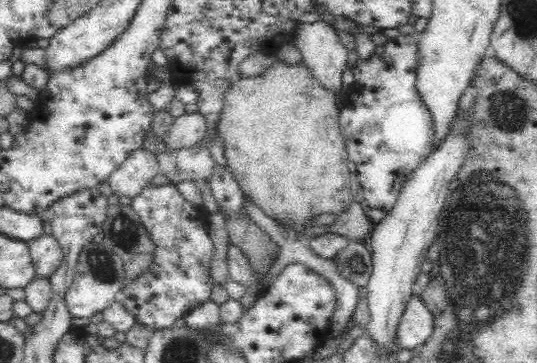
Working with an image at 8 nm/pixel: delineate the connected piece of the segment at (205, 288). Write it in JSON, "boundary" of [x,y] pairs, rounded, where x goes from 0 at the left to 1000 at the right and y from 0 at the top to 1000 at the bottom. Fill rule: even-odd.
{"boundary":[[[283,510],[248,543],[244,567],[261,592],[276,645],[287,661],[291,697],[283,702],[287,719],[279,741],[264,763],[257,763],[253,774],[229,791],[222,824],[235,854],[246,860],[246,868],[266,895],[276,895],[289,912],[320,904],[343,857],[391,826],[395,791],[402,782],[395,769],[395,738],[391,738],[391,719],[402,702],[397,653],[387,642],[385,623],[376,625],[376,609],[369,603],[372,587],[339,543],[324,510],[298,510],[296,515]]]}

